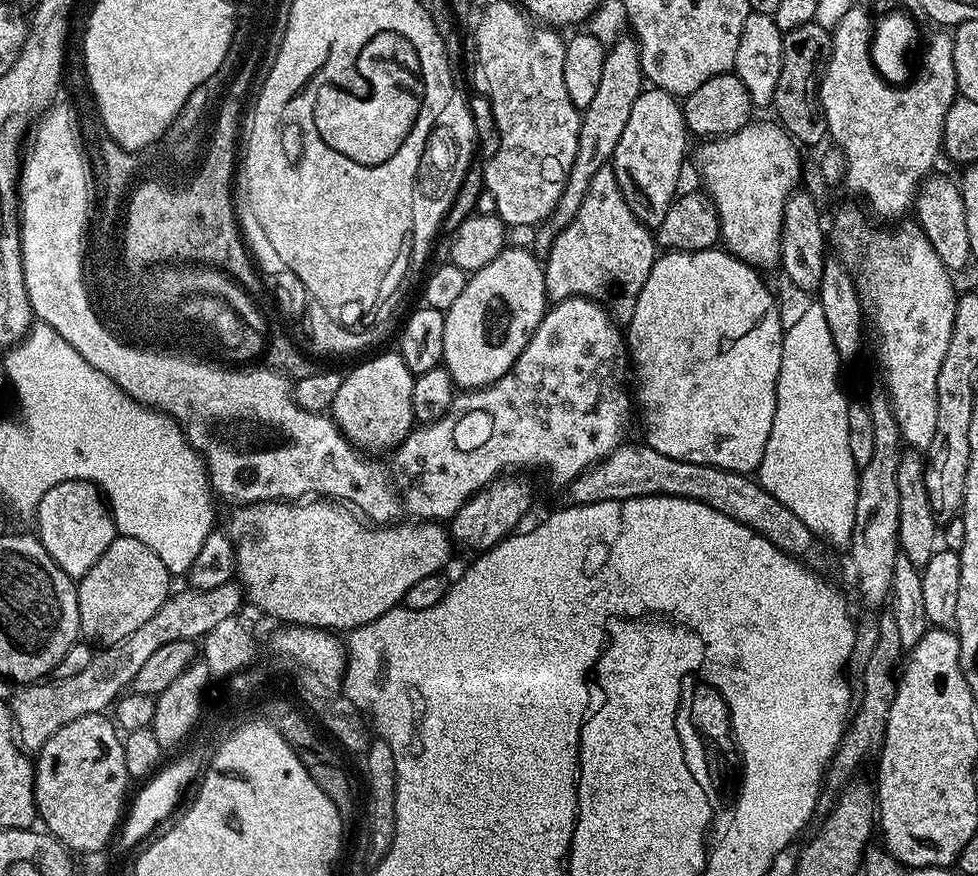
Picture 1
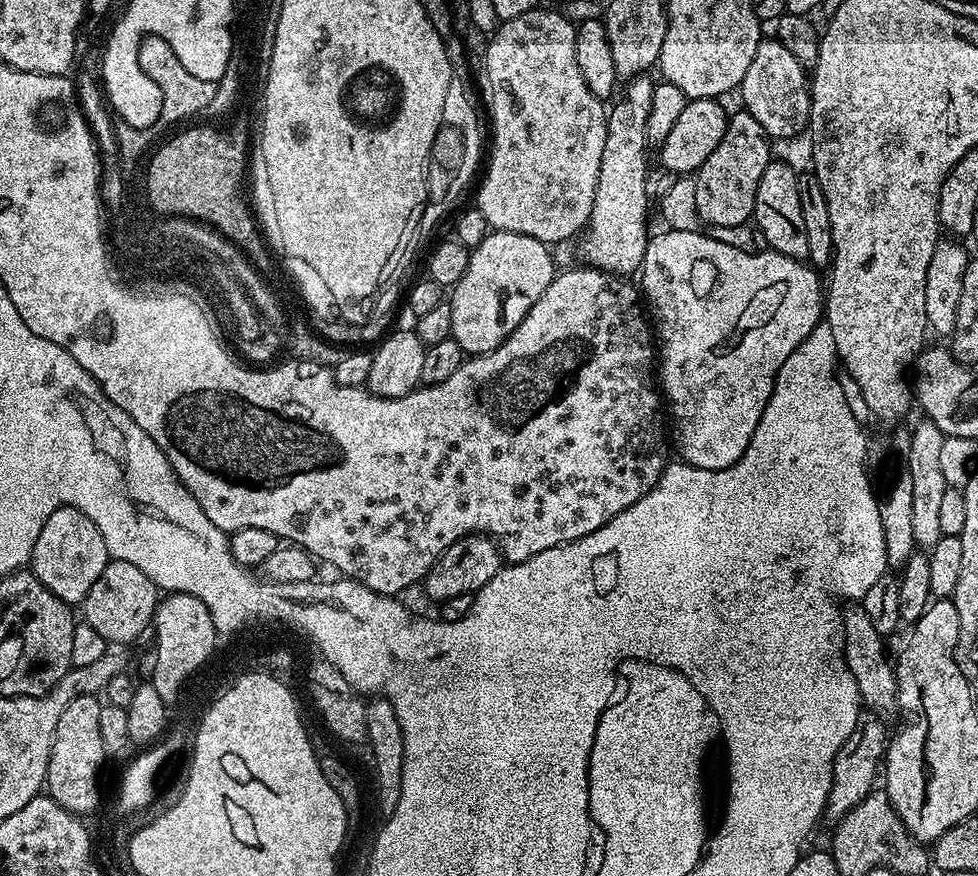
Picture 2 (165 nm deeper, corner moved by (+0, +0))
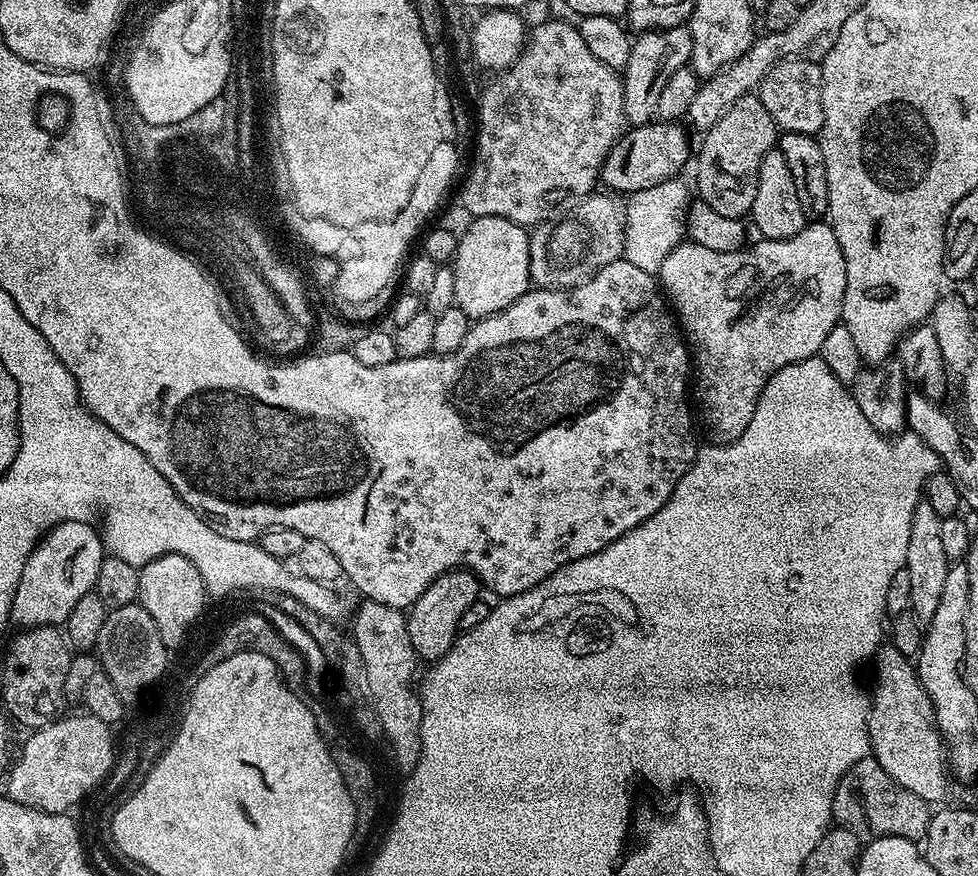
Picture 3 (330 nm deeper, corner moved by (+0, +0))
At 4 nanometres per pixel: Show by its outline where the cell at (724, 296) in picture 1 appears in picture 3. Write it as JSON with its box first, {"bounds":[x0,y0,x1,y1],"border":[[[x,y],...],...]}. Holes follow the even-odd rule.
{"bounds":[658,222,846,442],"border":[[[827,222],[805,223],[803,230],[785,240],[757,239],[752,252],[741,250],[738,252],[718,253],[709,247],[700,246],[691,242],[681,242],[666,254],[658,273],[662,291],[682,329],[683,339],[690,349],[690,364],[694,369],[694,396],[700,399],[700,412],[704,415],[706,423],[712,427],[712,432],[717,441],[727,442],[736,440],[750,426],[750,418],[754,418],[754,410],[758,406],[758,398],[766,386],[766,382],[778,370],[790,366],[794,362],[808,360],[819,353],[826,334],[834,329],[836,324],[841,323],[840,311],[846,294],[846,258],[842,258],[842,246],[838,246],[838,238],[834,238],[834,230]]]}

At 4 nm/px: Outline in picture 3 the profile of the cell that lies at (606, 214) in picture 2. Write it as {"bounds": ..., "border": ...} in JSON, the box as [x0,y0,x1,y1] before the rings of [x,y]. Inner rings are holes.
{"bounds":[622,27,692,125],"border":[[[687,27],[657,28],[655,32],[639,33],[632,41],[630,62],[622,70],[624,82],[624,119],[629,125],[651,124],[657,119],[658,98],[662,86],[674,70],[685,67],[690,58],[692,39]]]}

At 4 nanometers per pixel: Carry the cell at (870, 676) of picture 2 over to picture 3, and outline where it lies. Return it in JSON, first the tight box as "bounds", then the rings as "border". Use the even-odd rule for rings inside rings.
{"bounds":[868,643,950,802],"border":[[[885,643],[877,648],[875,656],[870,661],[872,668],[872,688],[870,687],[870,703],[868,706],[868,742],[871,755],[898,782],[898,786],[906,786],[906,790],[914,790],[918,798],[929,802],[940,800],[948,792],[948,776],[950,765],[944,742],[940,738],[940,728],[936,725],[934,706],[920,684],[913,661],[899,653],[891,643]]]}

